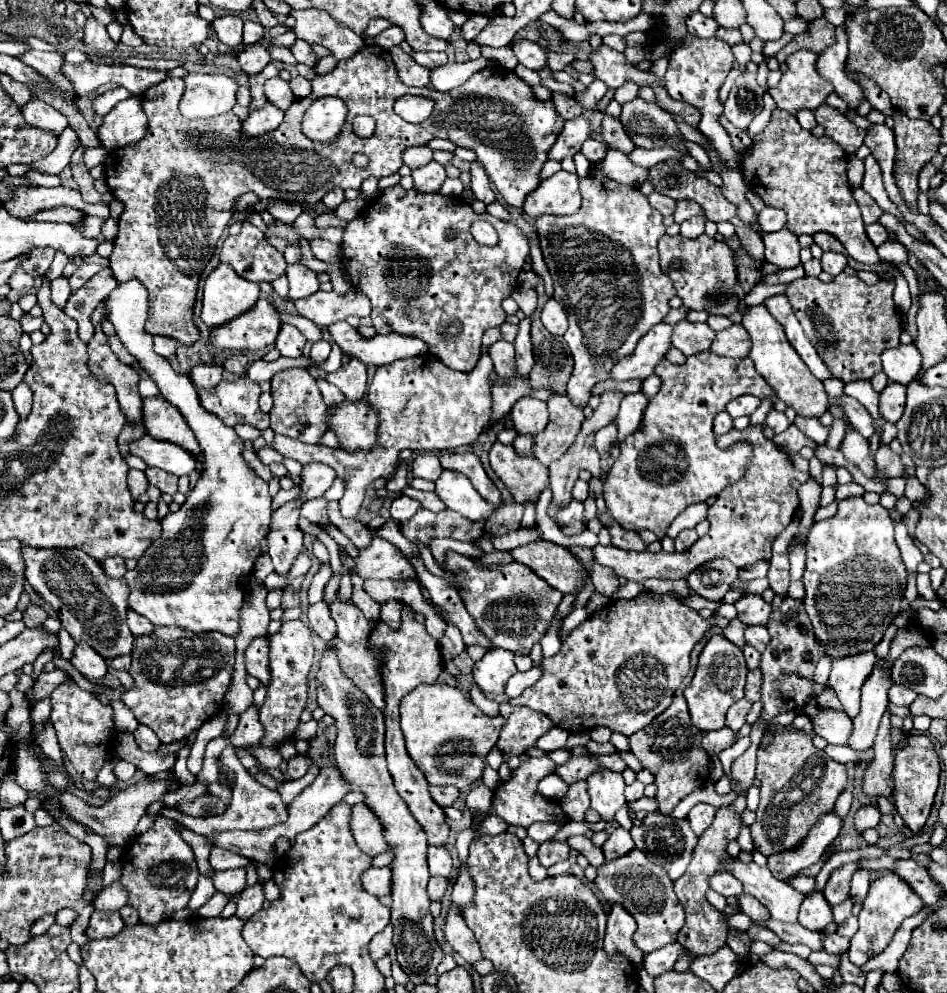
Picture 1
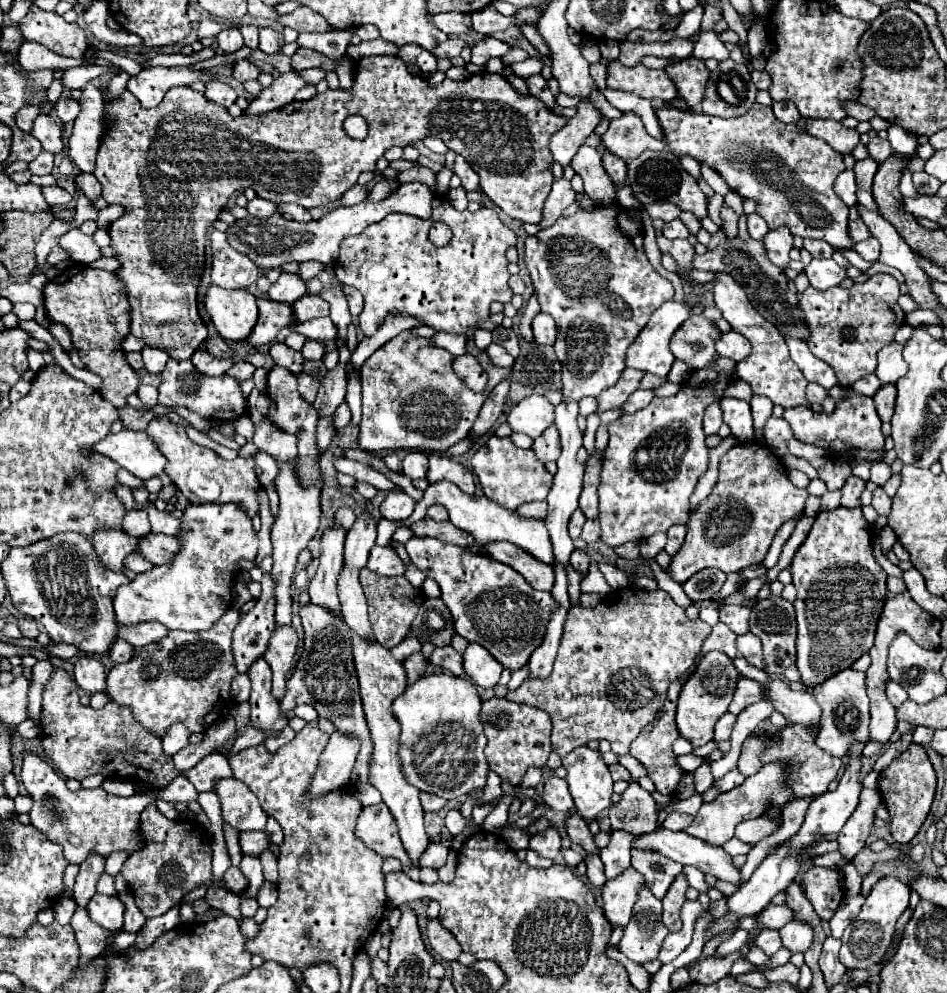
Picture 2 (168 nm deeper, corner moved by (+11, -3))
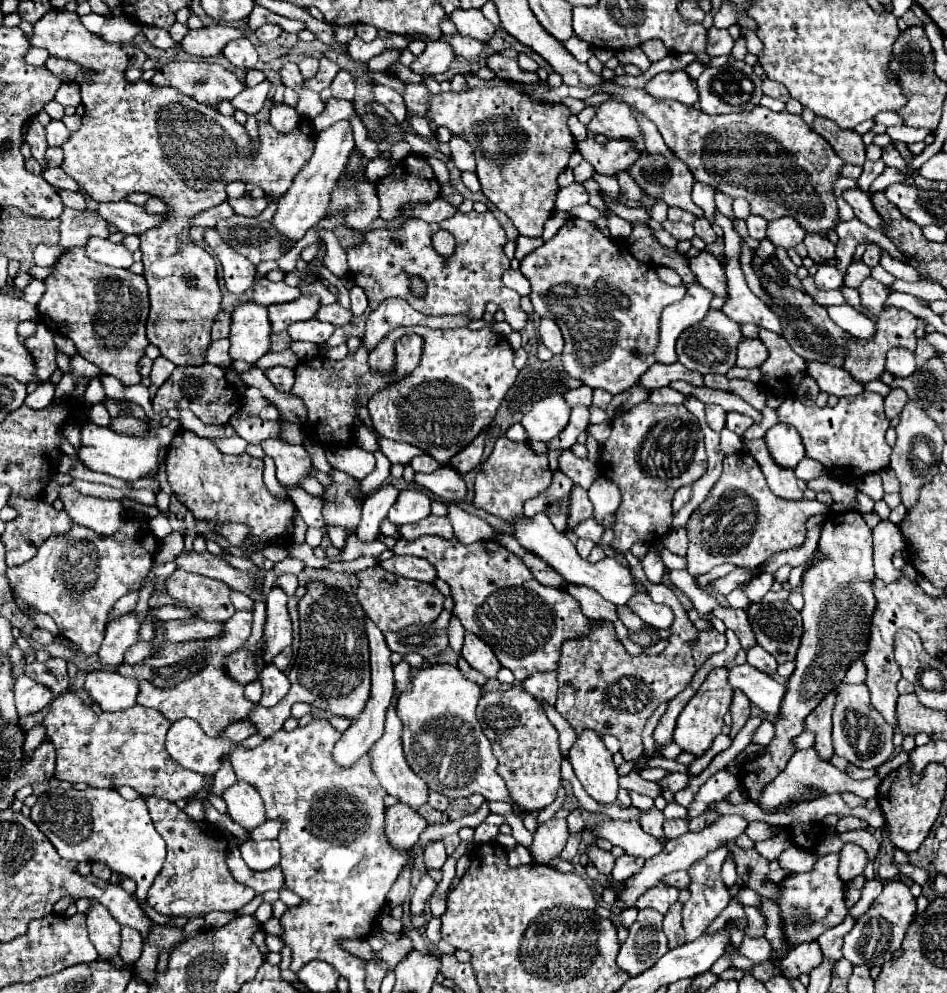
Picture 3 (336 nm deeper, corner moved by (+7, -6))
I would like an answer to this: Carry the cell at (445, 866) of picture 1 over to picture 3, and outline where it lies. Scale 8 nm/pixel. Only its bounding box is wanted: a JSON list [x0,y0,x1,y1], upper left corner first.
[423,842,447,870]

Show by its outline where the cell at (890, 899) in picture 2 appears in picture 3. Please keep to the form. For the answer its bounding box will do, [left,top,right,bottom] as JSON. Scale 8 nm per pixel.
[843,880,915,966]

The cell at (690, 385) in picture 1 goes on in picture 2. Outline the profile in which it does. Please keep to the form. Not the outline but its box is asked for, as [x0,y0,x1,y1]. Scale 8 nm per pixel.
[599,357,735,547]

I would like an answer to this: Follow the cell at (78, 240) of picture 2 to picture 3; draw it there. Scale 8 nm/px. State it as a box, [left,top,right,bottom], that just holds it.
[85,238,133,268]

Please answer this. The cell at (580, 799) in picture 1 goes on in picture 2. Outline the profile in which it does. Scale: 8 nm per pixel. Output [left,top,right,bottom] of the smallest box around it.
[567,813,599,855]

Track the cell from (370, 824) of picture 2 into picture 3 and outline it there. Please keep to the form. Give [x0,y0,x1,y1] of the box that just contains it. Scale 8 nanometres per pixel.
[385,804,425,850]

